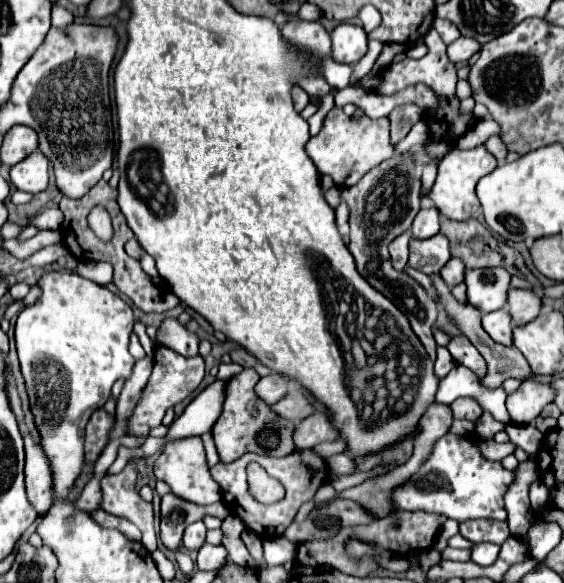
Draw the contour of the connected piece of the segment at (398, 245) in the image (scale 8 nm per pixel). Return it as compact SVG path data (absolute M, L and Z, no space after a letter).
M403 232L401 236L397 236L397 240L393 240L389 244L389 252L391 252L391 262L395 270L403 270L407 264L407 256L409 256L409 240L411 240L411 232Z

